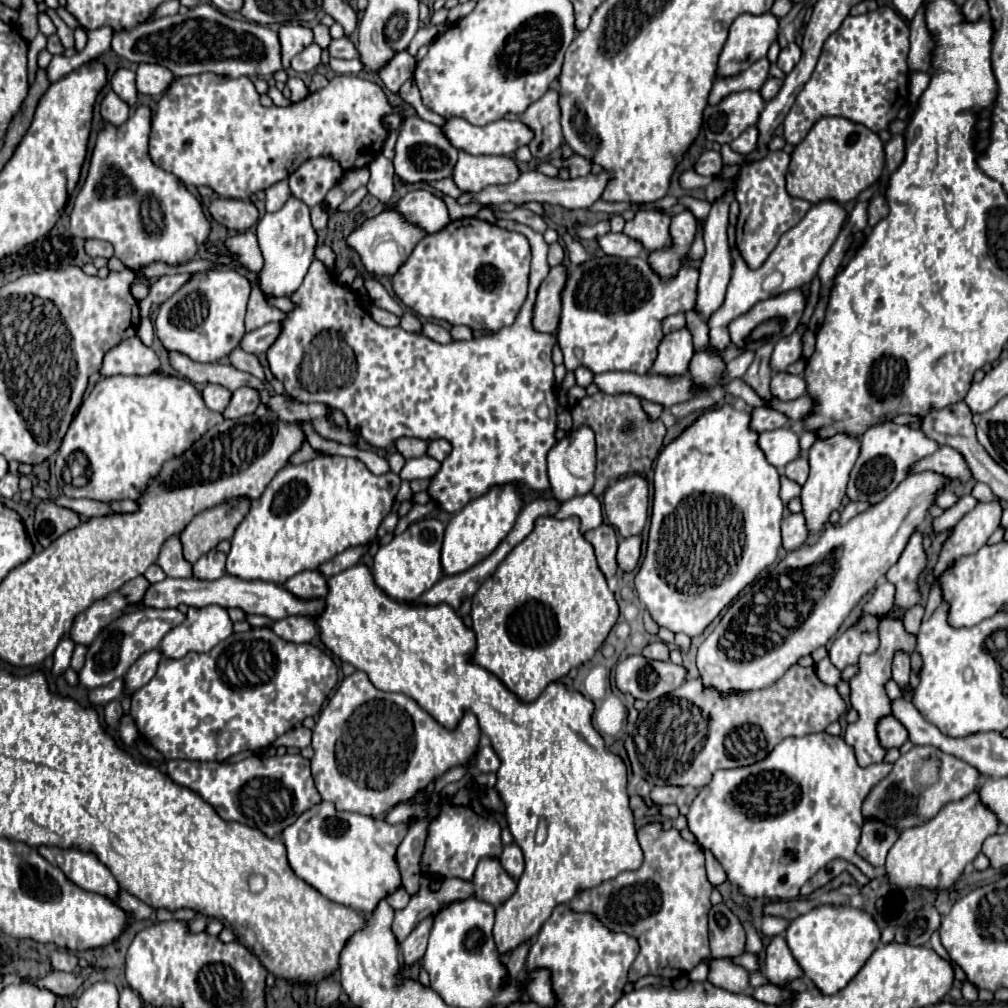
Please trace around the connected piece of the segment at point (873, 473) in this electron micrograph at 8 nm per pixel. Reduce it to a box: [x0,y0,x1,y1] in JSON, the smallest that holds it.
[846,422,938,504]

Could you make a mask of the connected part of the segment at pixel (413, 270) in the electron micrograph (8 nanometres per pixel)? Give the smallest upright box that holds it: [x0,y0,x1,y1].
[392,218,530,332]

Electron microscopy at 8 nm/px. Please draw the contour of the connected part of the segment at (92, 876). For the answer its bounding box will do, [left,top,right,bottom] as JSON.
[38,846,118,902]

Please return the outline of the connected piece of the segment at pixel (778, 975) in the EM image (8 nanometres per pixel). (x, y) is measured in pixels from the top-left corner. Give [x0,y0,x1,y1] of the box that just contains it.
[764,936,802,986]

